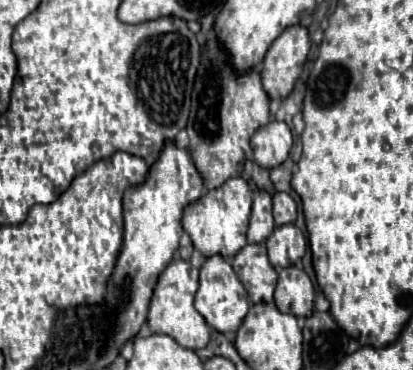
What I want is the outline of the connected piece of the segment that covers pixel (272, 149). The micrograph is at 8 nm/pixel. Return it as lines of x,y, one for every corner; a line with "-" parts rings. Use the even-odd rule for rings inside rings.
268,122
256,130
250,144
254,150
254,162
270,170
288,158
292,148
292,134
286,122

